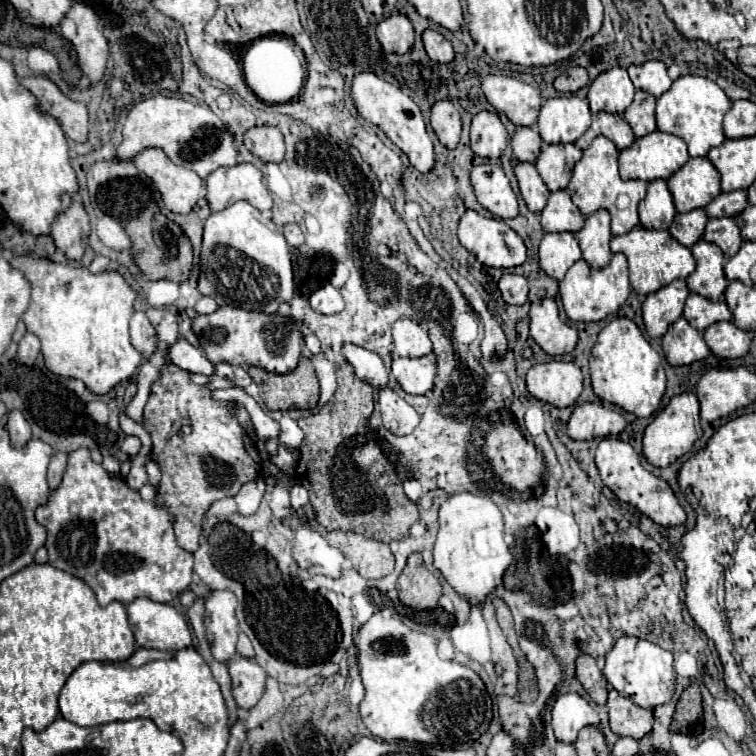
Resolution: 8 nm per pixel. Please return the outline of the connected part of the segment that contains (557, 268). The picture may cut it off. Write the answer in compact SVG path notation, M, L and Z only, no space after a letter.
M545 233L539 243L539 267L561 281L567 269L581 259L581 249L573 233Z

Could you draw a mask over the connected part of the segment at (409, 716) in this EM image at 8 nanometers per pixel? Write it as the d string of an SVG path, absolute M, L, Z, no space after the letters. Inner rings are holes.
M379 610L359 629L355 641L361 679L365 685L365 697L359 703L365 727L383 741L405 739L417 743L439 743L449 749L459 749L477 741L491 723L491 697L473 669L453 661L453 644L448 630L438 624L416 623L406 616L403 616L403 621L393 615L387 617Z

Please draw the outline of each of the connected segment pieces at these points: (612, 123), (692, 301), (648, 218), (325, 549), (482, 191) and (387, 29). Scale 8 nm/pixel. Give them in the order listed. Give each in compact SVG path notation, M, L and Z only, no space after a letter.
M601 111L601 113L593 115L593 123L591 123L589 131L585 131L583 137L579 137L575 145L579 149L587 149L591 145L591 141L599 135L605 135L607 139L611 139L619 151L629 147L629 143L633 143L633 139L635 139L629 123L621 115L611 115L611 113Z
M691 293L689 299L687 299L687 303L685 303L683 317L687 319L687 323L691 327L695 327L697 331L703 333L713 323L729 321L731 319L731 311L729 311L729 307L727 307L725 301L711 303L705 297Z
M661 179L651 181L647 185L647 197L638 206L640 224L647 229L667 229L675 213L677 211L667 183Z
M299 527L295 531L295 545L293 545L293 559L301 569L309 573L321 573L327 577L339 577L339 561L343 561L343 553L331 547L317 531Z
M489 163L473 167L471 185L477 195L477 201L495 217L517 217L517 197L501 167Z
M391 15L377 25L377 39L383 51L403 55L413 47L413 25L405 15Z

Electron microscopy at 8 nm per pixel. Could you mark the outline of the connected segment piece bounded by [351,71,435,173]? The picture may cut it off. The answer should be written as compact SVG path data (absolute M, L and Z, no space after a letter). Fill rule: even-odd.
M363 71L363 73L357 73L353 77L351 97L353 97L353 103L359 111L359 115L365 121L381 127L385 131L385 135L409 157L411 165L417 171L429 173L433 169L433 165L435 165L433 143L431 143L431 137L427 135L421 111L409 95L405 95L399 87L393 87L391 83L385 83L385 79L373 75L371 71Z

